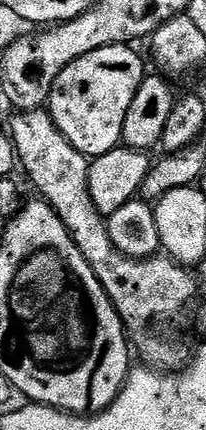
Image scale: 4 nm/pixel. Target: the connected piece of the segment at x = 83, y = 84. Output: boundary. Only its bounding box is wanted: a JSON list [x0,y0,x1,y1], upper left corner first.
[46,44,146,159]

